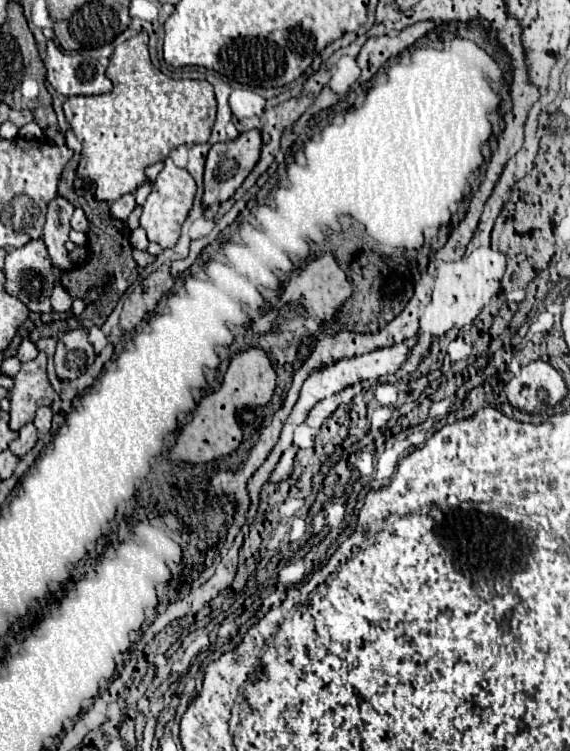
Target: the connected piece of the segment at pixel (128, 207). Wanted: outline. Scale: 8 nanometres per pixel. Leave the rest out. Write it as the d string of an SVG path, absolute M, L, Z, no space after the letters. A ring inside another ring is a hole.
M127 193L127 195L123 195L119 201L115 201L115 203L111 205L111 215L113 215L115 219L125 221L133 209L135 209L135 199L133 199L131 193Z

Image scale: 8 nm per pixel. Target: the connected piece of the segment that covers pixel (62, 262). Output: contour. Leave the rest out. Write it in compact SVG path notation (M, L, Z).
M57 197L49 205L47 221L45 221L45 229L43 229L43 241L49 251L51 265L59 273L65 273L73 267L69 253L65 249L65 243L69 241L69 231L71 231L71 227L69 227L71 215L73 215L73 205L67 199Z

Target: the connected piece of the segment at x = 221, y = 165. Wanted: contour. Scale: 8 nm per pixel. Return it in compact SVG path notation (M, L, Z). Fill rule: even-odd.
M251 129L247 133L241 133L237 139L215 143L209 149L207 165L205 165L205 193L203 193L203 205L209 207L213 203L223 203L235 195L235 191L241 187L245 177L253 171L261 157L261 129Z

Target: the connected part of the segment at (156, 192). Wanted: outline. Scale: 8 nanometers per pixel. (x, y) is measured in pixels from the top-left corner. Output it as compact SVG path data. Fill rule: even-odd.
M165 159L165 167L159 173L157 181L153 183L153 189L143 205L143 215L139 219L139 225L147 231L147 239L159 243L163 249L167 247L175 247L175 243L181 237L181 225L185 223L191 207L193 207L193 199L195 199L195 181L193 177L185 171L173 165L171 159Z

